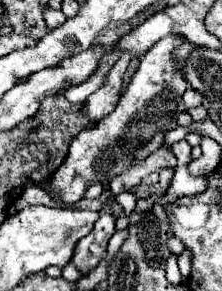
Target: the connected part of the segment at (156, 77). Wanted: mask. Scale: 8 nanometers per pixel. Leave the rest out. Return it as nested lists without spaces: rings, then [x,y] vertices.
[[[166,36],[156,42],[140,60],[140,66],[120,96],[118,106],[92,128],[84,128],[72,140],[66,160],[48,184],[50,190],[58,190],[62,202],[74,204],[84,198],[90,184],[108,182],[126,172],[130,166],[142,164],[164,144],[164,134],[178,126],[176,120],[184,110],[182,94],[188,84],[180,78],[180,72],[174,66],[176,62],[172,58],[172,50],[182,42],[182,36]]]

